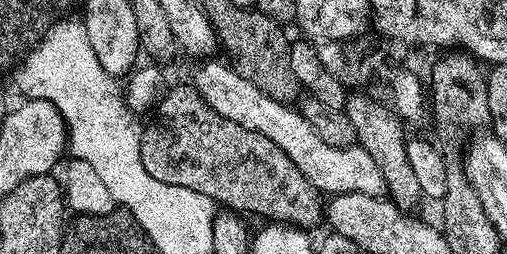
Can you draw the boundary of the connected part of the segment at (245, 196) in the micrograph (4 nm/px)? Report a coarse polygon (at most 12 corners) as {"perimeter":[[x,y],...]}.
{"perimeter":[[172,86],[141,165],[231,213],[312,229],[324,196],[273,141]]}

